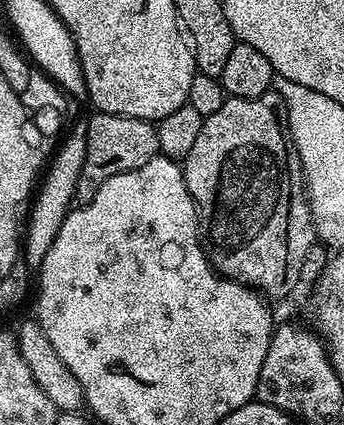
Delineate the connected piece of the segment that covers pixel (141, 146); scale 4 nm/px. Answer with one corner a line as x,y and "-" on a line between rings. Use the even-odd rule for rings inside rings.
103,111
91,114
91,116
91,119
87,118
85,120
86,148
84,149
84,165
80,169
80,177
76,181
76,189
74,190
74,203
78,205
92,201
92,197
96,197
96,193
100,189
100,185
104,185
104,181
108,181
108,177
116,177
116,173
128,173
132,169
140,169
140,165
148,165
148,161
152,161
160,153
158,149
158,129
151,120
137,119
136,117
124,117
123,115
109,115

